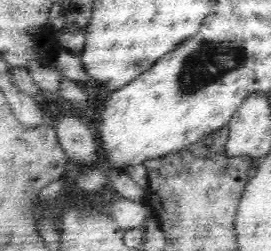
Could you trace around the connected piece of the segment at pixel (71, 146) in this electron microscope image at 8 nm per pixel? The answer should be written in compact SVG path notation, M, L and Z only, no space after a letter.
M59 116L54 119L53 129L70 161L81 167L97 162L97 139L82 117Z

